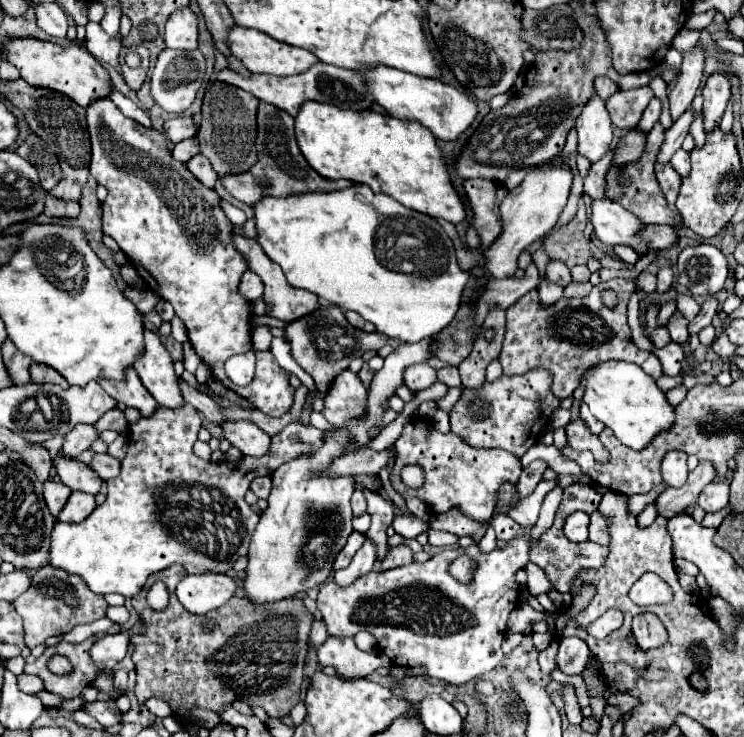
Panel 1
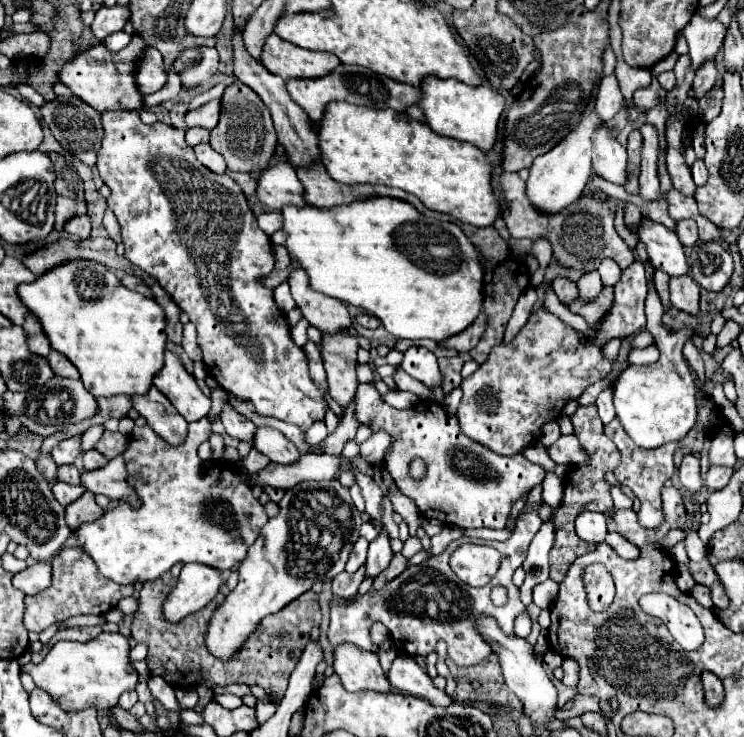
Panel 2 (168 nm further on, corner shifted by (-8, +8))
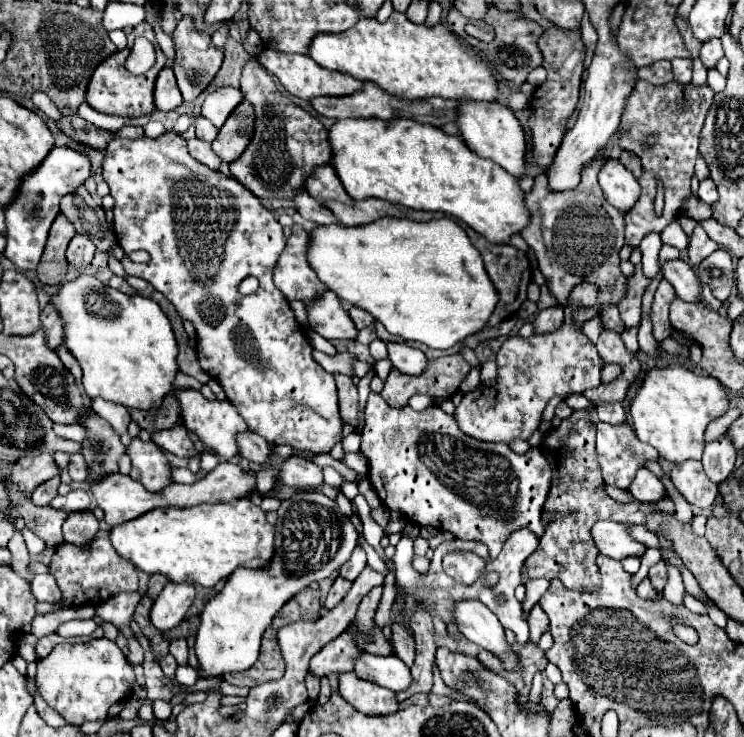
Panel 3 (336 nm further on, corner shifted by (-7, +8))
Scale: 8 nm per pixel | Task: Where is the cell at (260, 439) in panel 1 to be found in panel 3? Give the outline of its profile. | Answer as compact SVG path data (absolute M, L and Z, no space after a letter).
M289 456L279 470L279 476L285 486L295 490L317 490L323 486L323 470L309 460Z

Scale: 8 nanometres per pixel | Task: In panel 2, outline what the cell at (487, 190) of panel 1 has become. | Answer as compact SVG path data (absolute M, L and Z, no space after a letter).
M504 172L500 176L500 188L502 188L502 194L506 196L506 204L512 212L512 218L504 218L506 228L508 228L512 238L536 240L540 236L548 236L552 242L556 260L568 268L580 268L584 272L598 268L602 258L614 258L620 268L626 268L636 260L634 252L628 248L628 244L618 236L618 232L614 228L616 208L614 208L612 200L582 196L576 200L576 204L570 204L568 208L564 208L554 218L544 218L528 202L528 198L524 194L524 186L526 184L518 178L516 172Z

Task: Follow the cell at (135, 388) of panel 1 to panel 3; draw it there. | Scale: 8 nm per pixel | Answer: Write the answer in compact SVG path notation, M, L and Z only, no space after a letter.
M177 424L177 426L169 428L169 430L155 432L155 434L151 436L151 440L153 440L159 448L163 448L163 450L167 450L167 452L179 456L179 458L193 458L193 456L199 456L199 454L201 454L201 452L193 446L193 442L189 440L187 430L185 430L183 424Z

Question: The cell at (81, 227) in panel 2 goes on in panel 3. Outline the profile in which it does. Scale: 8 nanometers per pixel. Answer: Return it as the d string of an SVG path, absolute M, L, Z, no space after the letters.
M75 236L71 242L69 242L69 248L67 248L67 260L73 268L81 270L81 268L87 268L91 264L95 256L95 246L93 242L87 238L87 236Z

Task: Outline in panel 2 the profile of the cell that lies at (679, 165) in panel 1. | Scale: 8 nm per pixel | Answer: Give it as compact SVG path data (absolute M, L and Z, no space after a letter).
M696 158L694 166L692 166L692 176L694 176L694 182L696 182L698 186L706 182L708 172L706 172L706 166L704 166L704 160L702 160L702 158Z

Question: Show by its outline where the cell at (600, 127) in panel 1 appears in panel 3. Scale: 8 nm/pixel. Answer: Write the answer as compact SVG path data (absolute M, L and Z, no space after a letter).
M607 160L607 164L599 172L599 186L605 200L623 214L627 214L635 206L641 194L639 182L619 160Z

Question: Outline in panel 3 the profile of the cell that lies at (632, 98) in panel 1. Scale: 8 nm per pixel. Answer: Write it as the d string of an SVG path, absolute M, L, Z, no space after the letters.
M675 58L671 60L673 64L673 72L675 72L675 80L677 82L691 82L691 74L693 74L693 62L691 60L683 60L683 58Z

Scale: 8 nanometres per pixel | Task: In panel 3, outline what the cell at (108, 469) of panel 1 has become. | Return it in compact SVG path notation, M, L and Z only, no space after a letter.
M79 452L69 456L67 472L69 472L71 480L75 480L75 482L83 482L83 480L87 480L87 472L89 472L89 470L87 470L87 464L85 464L85 460L83 460L83 456L81 456Z

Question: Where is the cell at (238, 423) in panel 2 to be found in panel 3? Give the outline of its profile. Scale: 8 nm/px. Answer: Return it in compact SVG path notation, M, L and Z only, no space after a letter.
M243 432L243 434L239 434L237 444L241 448L241 456L247 458L249 462L259 464L259 466L267 462L271 446L267 440L263 440L263 436L259 436L255 432Z

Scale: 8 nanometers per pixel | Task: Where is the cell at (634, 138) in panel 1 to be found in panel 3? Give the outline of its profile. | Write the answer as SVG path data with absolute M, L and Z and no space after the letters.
M621 152L619 162L621 162L629 172L633 172L635 178L641 176L641 164L639 164L639 158L637 158L633 152Z

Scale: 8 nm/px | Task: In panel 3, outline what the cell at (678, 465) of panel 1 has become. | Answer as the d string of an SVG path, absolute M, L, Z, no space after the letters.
M687 460L681 464L675 464L669 472L669 478L675 486L675 490L693 506L707 510L713 506L717 498L717 484L713 484L707 474L703 472L701 462Z

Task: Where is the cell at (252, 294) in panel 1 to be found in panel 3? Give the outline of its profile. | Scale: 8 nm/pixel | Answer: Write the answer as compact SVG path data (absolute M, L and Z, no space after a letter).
M295 224L273 274L275 286L285 294L285 298L289 302L299 300L305 306L307 300L315 300L319 292L327 290L327 286L317 278L315 270L309 266L307 244L309 234L299 224Z

